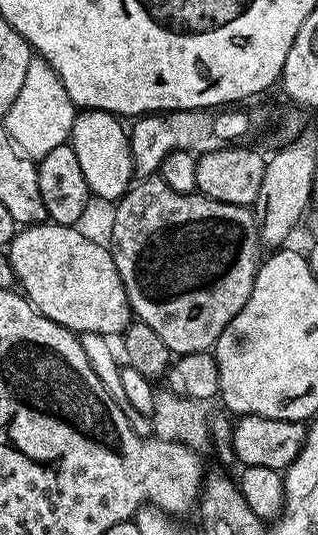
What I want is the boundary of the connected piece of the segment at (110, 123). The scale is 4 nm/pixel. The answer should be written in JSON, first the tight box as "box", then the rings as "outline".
{"box":[68,110,135,204],"outline":[[[81,110],[68,140],[68,145],[72,146],[75,157],[79,159],[79,168],[83,171],[83,180],[87,180],[90,195],[110,204],[126,194],[135,178],[129,135],[126,127],[121,127],[121,122],[118,115],[108,114],[105,110]]]}

